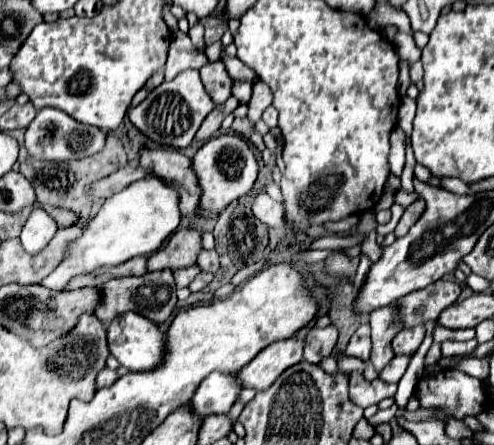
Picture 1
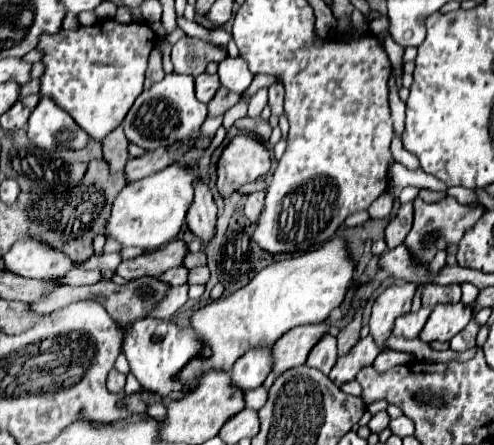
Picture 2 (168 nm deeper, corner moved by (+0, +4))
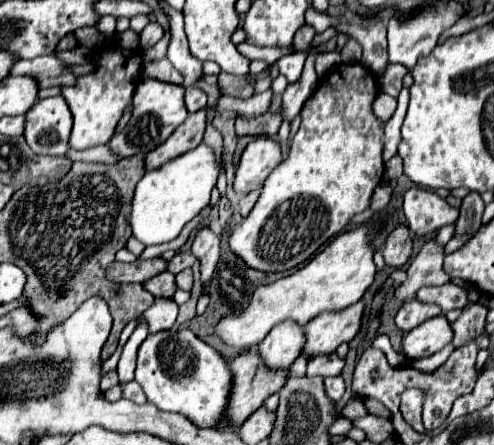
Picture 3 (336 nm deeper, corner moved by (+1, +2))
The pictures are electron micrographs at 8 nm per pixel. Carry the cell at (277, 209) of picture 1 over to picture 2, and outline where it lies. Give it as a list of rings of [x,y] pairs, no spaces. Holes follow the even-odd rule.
[[[264,190],[260,192],[252,192],[248,198],[246,198],[246,206],[244,206],[244,214],[250,222],[256,222],[258,220],[258,214],[262,212],[262,202],[264,202]]]

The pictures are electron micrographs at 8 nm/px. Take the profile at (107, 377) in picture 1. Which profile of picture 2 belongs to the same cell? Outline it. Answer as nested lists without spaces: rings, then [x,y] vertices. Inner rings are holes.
[[[114,368],[114,370],[108,374],[108,390],[120,394],[120,392],[124,392],[124,384],[126,384],[126,376],[120,374],[120,372]]]

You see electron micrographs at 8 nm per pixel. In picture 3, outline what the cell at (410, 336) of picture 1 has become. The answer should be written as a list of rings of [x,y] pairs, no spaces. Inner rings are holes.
[[[415,298],[401,306],[401,310],[395,316],[395,324],[399,330],[403,330],[403,334],[407,334],[421,322],[425,322],[433,316],[439,316],[439,314],[441,314],[441,308],[437,308],[435,304],[423,304]]]

